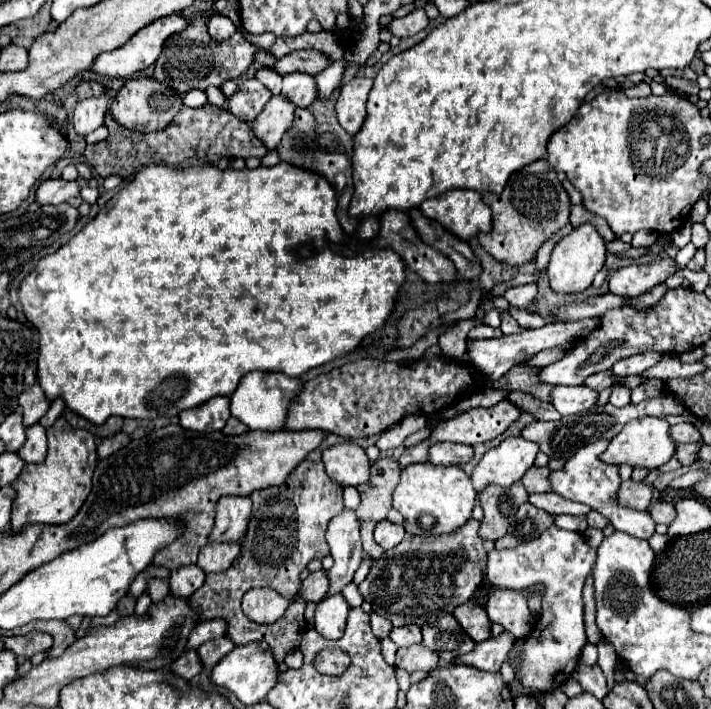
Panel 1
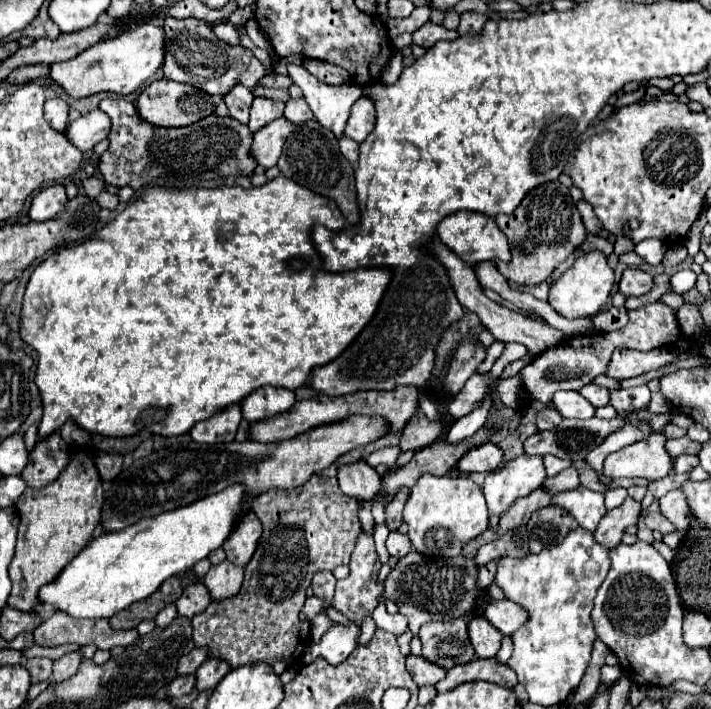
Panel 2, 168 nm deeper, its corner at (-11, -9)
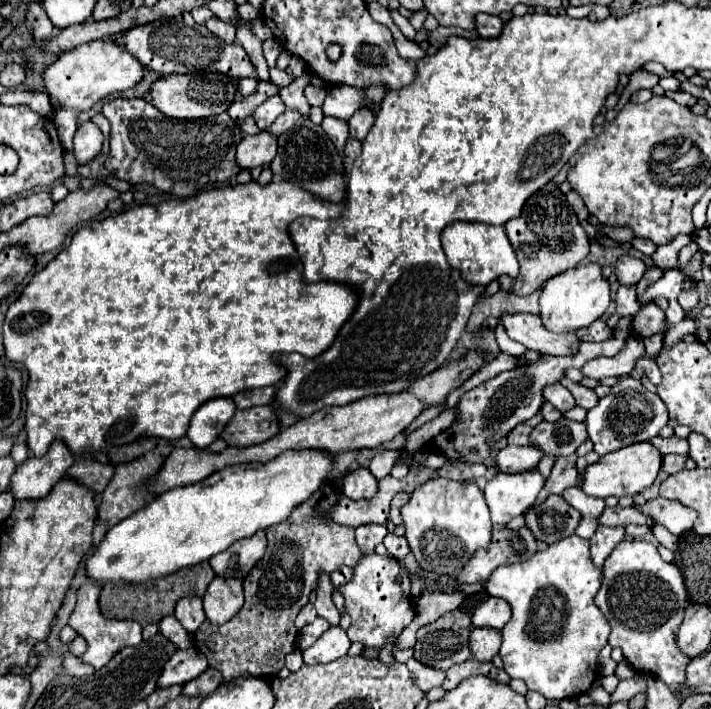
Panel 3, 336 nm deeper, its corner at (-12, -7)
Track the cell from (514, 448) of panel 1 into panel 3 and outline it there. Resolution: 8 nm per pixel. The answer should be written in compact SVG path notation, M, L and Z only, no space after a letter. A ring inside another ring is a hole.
M536 468L520 474L498 472L494 478L488 480L484 488L492 522L504 526L514 516L524 514L534 504L542 486L544 478Z

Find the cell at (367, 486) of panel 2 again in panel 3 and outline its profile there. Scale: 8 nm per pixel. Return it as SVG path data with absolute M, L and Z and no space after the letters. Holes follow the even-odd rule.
M358 468L344 476L342 492L344 492L344 496L348 496L352 500L372 498L378 492L378 480L368 468Z

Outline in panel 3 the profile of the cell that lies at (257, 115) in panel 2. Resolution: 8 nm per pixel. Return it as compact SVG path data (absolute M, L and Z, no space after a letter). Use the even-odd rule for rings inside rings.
M276 94L276 96L268 98L266 102L262 102L262 104L254 110L254 120L256 120L256 124L258 124L260 130L266 130L284 110L286 110L286 106L284 106L284 102L280 100L280 96Z

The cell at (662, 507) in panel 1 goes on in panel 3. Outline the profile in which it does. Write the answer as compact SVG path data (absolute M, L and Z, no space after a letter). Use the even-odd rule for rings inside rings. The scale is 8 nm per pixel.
M616 506L616 508L606 508L604 514L600 516L600 524L604 526L628 526L628 524L642 524L642 526L652 526L654 520L640 512L638 508L622 508L622 506Z

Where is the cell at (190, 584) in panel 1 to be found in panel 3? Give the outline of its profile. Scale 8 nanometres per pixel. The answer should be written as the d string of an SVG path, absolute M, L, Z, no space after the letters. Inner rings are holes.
M188 596L188 598L180 598L174 610L176 620L192 634L196 632L196 628L200 628L200 624L206 620L204 608L202 608L202 598L198 596Z

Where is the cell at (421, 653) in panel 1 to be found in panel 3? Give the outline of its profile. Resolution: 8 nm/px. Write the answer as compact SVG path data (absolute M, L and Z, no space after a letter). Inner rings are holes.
M410 658L406 662L406 666L408 666L414 682L420 686L422 692L428 692L434 686L442 686L442 682L444 682L444 672L440 672L436 668L428 668L422 662L416 662L414 658Z

